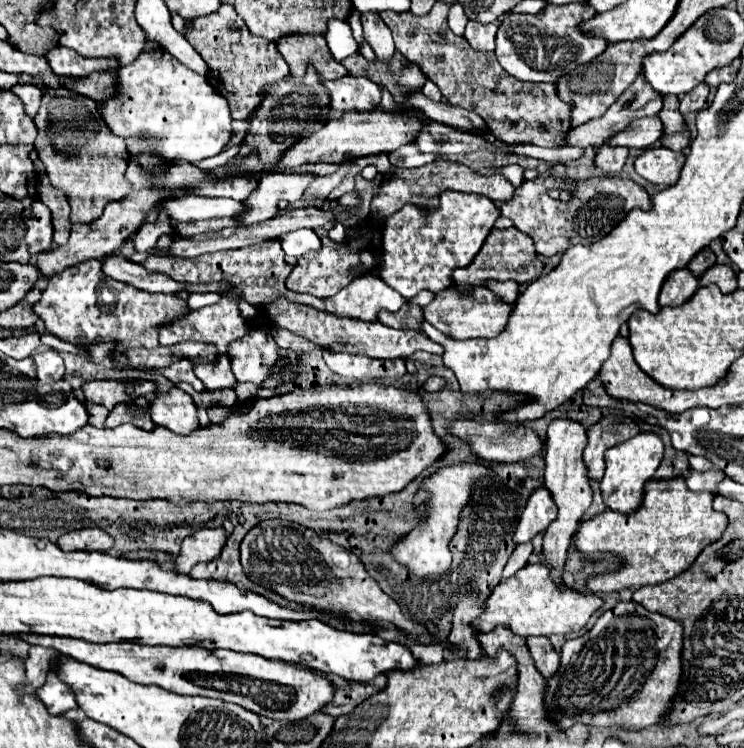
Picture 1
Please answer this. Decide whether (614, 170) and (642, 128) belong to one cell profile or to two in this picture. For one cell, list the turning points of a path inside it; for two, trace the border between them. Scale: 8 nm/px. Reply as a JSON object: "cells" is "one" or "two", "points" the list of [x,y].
{"cells":"two","points":[[595,155],[598,155],[598,152],[601,152],[603,147],[628,147],[629,149]]}

